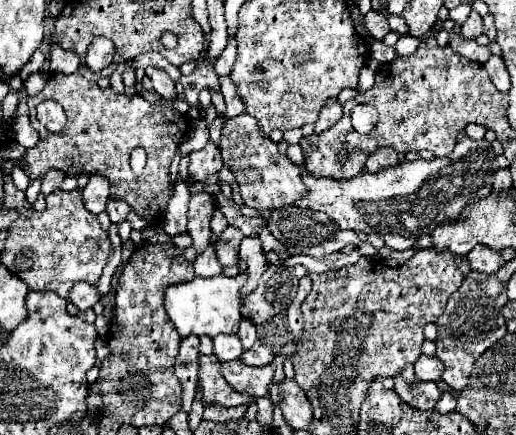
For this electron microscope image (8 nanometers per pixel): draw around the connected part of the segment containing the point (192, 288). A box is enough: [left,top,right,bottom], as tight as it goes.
[165,273,247,337]

